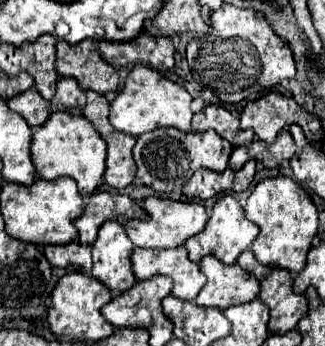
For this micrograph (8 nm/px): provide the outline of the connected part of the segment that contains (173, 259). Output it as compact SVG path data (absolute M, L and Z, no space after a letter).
M185 246L171 250L135 248L131 262L137 280L147 280L155 274L171 276L175 282L171 294L181 300L193 300L199 294L199 290L205 286L203 272L199 270L199 264L187 258Z

